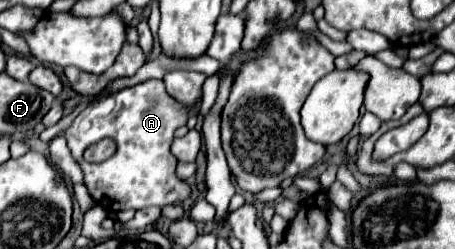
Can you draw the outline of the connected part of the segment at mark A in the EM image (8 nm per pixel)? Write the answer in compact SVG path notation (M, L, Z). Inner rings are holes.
M147 80L137 86L125 88L113 94L113 100L115 106L107 116L93 118L89 116L87 108L65 132L69 150L83 170L83 180L91 198L111 214L127 208L163 208L167 204L181 204L183 200L187 200L191 196L191 186L175 172L177 160L175 156L171 156L171 144L175 138L173 132L179 126L187 124L191 108L179 104L171 94L167 94L161 80ZM105 136L117 142L117 152L101 164L87 164L83 160L85 148Z

